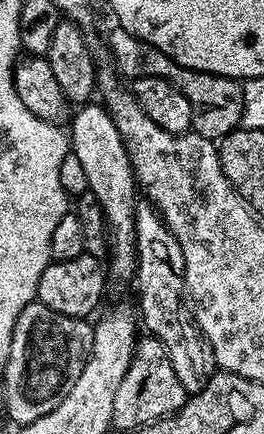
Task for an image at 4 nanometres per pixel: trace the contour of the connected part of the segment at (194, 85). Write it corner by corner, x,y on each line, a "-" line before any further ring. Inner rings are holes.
114,27
110,33
110,57
113,68
123,78
159,77
175,85
180,91
180,95
184,95
184,99
188,99
188,107
192,107
190,128
201,137
207,137
208,140
217,142
219,139
227,137
233,129
241,126
244,111
244,91
241,80
215,73
201,73
195,69
178,65
168,55
164,55
164,51
152,47
152,43
132,35
121,27

